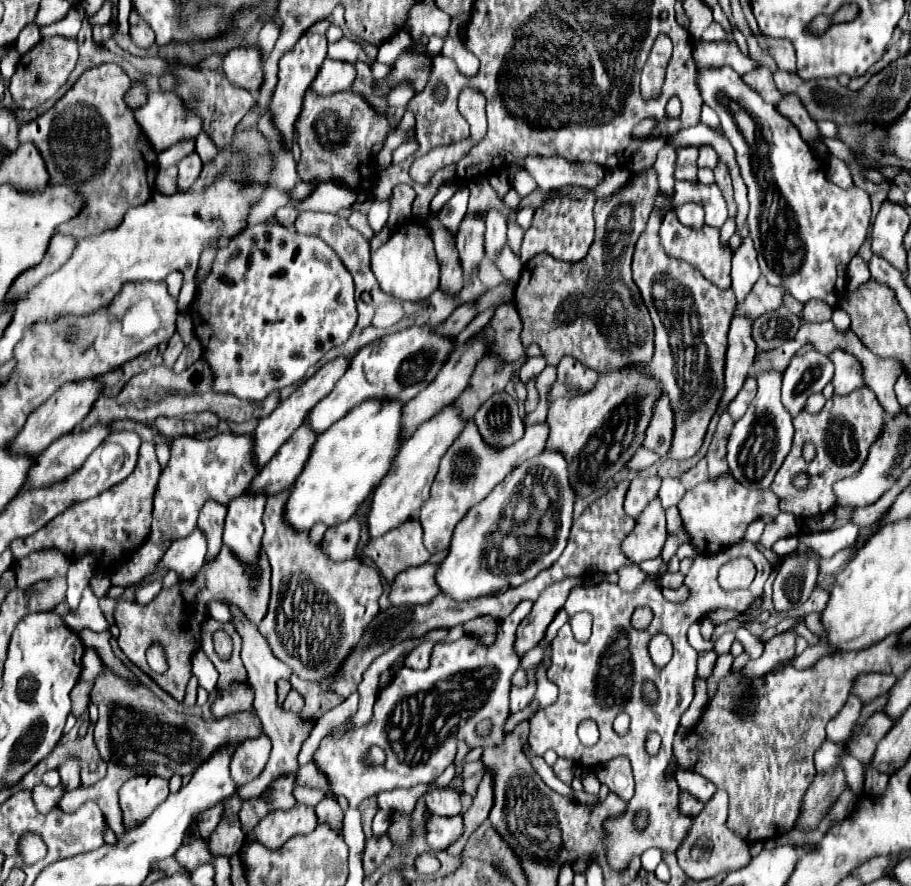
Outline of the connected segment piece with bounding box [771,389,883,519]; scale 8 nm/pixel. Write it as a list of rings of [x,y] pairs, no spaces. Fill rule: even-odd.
[[[855,389],[853,393],[843,395],[843,397],[833,395],[817,415],[801,411],[793,419],[793,425],[795,425],[793,449],[787,455],[783,467],[777,471],[775,481],[771,483],[771,491],[779,497],[781,511],[791,513],[797,519],[807,519],[807,517],[823,515],[835,509],[833,485],[849,477],[851,473],[855,473],[867,459],[871,445],[877,441],[877,437],[883,431],[883,407],[877,403],[873,391]],[[847,405],[849,405],[849,411],[847,411]],[[805,441],[813,441],[817,447],[817,457],[811,463],[805,463],[801,455]],[[797,473],[809,475],[809,485],[805,489],[797,489],[793,485],[793,477]]]

